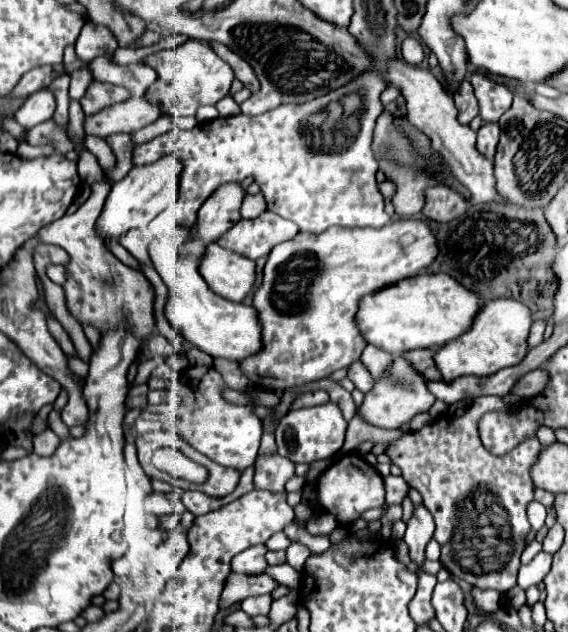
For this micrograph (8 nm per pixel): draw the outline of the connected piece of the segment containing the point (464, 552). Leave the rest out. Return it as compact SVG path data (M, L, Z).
M481 396L475 398L471 408L455 418L455 416L441 416L421 428L419 432L409 432L407 436L389 444L387 454L391 456L393 464L397 464L403 472L405 482L415 488L427 510L433 514L435 520L435 540L441 544L441 562L443 566L459 580L481 588L481 590L497 590L507 594L511 588L517 586L517 570L519 558L525 550L525 536L529 532L529 522L525 514L527 502L533 500L533 482L529 476L529 468L533 468L535 460L539 460L539 452L543 446L537 438L525 440L513 452L505 456L493 456L487 452L477 434L477 422L485 412L493 410L507 410L507 402L501 396Z

